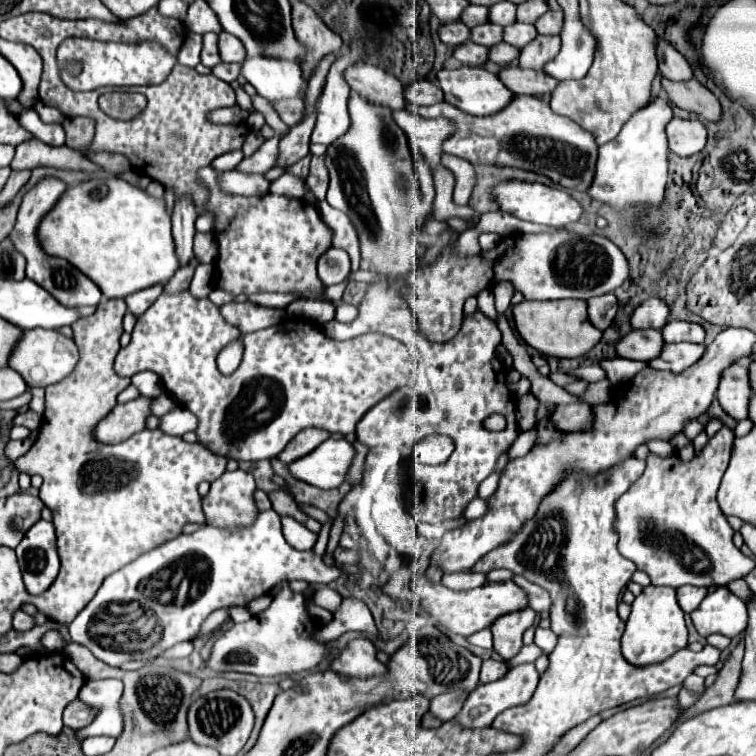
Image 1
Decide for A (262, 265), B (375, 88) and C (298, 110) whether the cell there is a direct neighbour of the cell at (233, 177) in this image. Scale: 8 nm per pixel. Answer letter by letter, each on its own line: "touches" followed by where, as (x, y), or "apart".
A: touches (237, 193)
B: apart
C: apart

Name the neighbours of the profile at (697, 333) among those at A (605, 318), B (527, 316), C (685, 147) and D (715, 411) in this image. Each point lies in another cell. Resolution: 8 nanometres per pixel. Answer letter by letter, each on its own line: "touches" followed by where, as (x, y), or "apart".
A: apart
B: apart
C: apart
D: apart

